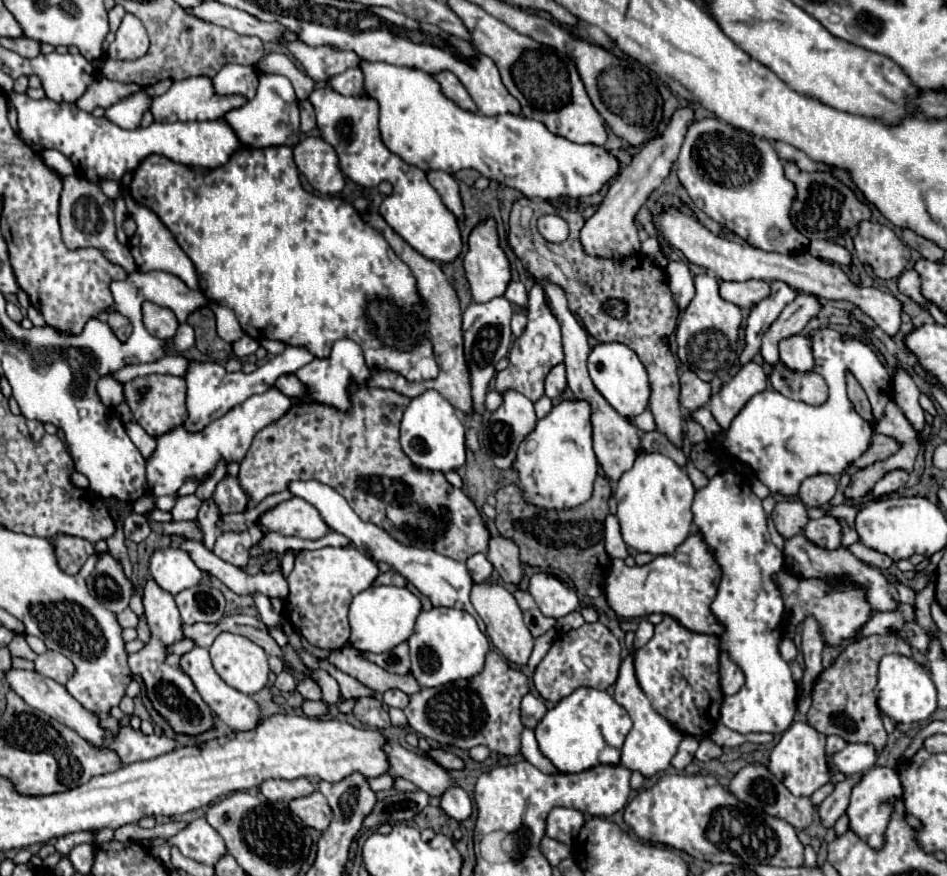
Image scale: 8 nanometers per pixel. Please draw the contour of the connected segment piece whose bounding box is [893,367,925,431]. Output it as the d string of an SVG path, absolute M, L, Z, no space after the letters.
M897 367L893 375L893 389L895 389L895 403L901 407L903 415L913 423L917 431L925 425L925 411L919 405L919 389L911 375L903 371L903 367Z

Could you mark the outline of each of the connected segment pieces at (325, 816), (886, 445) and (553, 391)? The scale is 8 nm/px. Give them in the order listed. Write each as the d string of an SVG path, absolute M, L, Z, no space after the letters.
M315 791L313 795L309 797L299 797L299 799L293 799L289 803L289 809L301 817L301 821L317 831L325 831L333 819L333 811L327 803L327 799Z
M875 433L871 447L867 449L867 453L863 453L863 457L859 457L859 459L853 463L853 467L863 469L863 467L873 465L873 463L877 463L877 461L881 461L881 459L887 459L889 455L897 453L899 447L901 447L901 443L895 441L893 437L887 437L887 435L883 435L883 433Z
M559 363L557 367L553 367L553 371L549 371L549 375L545 377L545 395L549 399L559 399L559 395L565 391L567 387L567 377L565 377L565 365Z

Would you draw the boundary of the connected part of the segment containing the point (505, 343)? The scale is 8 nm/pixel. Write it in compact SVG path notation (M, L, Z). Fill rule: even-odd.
M505 297L491 299L489 303L471 303L463 313L463 341L465 341L465 361L471 375L471 395L473 395L473 407L471 413L465 413L465 443L473 453L479 453L479 439L477 433L481 429L483 413L485 413L485 395L489 381L495 375L495 365L499 359L507 357L511 347L511 317L513 307Z

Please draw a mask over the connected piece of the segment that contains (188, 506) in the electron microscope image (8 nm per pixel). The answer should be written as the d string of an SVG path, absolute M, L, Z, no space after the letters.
M195 495L177 497L177 503L175 503L171 515L175 521L193 521L193 519L197 519L199 507L201 507L201 499Z

